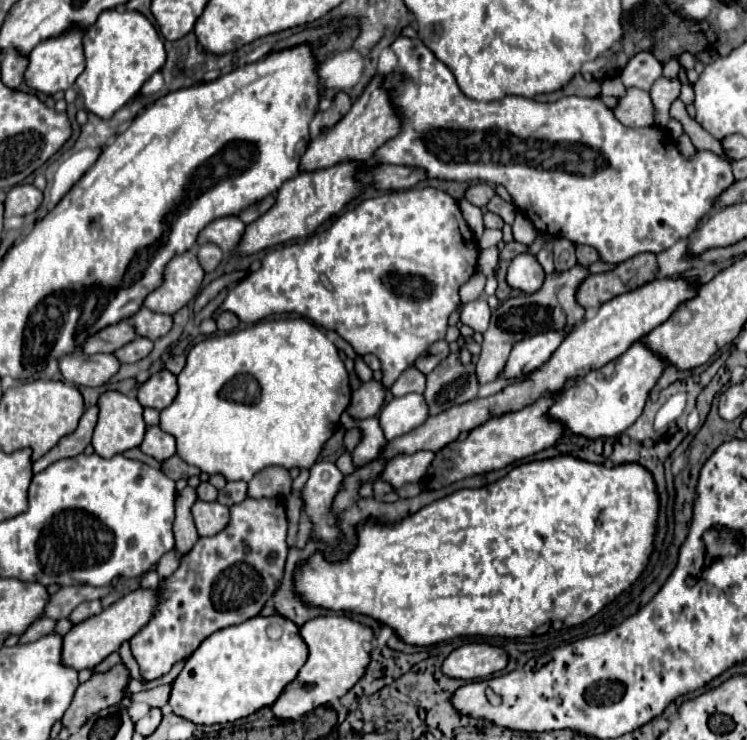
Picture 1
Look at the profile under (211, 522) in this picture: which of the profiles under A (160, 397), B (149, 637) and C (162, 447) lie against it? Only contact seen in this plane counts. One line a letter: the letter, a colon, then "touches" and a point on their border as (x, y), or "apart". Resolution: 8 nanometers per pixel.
A: apart
B: touches (219, 530)
C: apart

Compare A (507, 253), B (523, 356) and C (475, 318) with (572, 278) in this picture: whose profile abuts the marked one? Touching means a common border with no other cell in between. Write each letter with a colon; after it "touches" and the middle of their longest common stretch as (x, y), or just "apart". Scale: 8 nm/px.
A: apart
B: touches (528, 337)
C: touches (488, 323)

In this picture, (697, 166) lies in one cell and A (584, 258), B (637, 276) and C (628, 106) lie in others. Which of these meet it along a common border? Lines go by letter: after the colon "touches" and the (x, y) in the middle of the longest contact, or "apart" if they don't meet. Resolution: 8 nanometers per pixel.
A: touches (592, 248)
B: touches (636, 254)
C: touches (625, 124)

